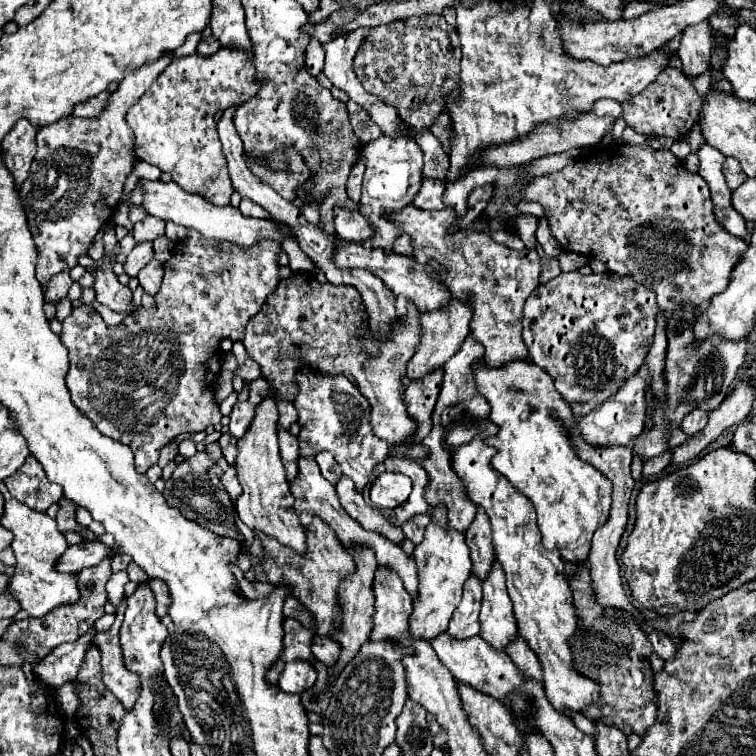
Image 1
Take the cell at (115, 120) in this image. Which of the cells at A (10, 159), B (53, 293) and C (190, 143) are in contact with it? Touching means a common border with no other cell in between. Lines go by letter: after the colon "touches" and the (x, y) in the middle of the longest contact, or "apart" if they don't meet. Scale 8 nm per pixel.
A: touches (33, 157)
B: touches (56, 274)
C: touches (134, 104)

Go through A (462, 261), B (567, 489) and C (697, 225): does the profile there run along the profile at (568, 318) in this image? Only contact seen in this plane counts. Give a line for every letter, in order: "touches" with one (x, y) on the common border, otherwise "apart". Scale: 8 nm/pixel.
A: touches (521, 321)
B: touches (555, 387)
C: touches (640, 283)

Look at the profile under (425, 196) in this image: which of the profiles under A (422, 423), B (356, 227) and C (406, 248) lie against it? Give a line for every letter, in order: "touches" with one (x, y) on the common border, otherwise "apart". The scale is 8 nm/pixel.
A: apart
B: apart
C: apart

